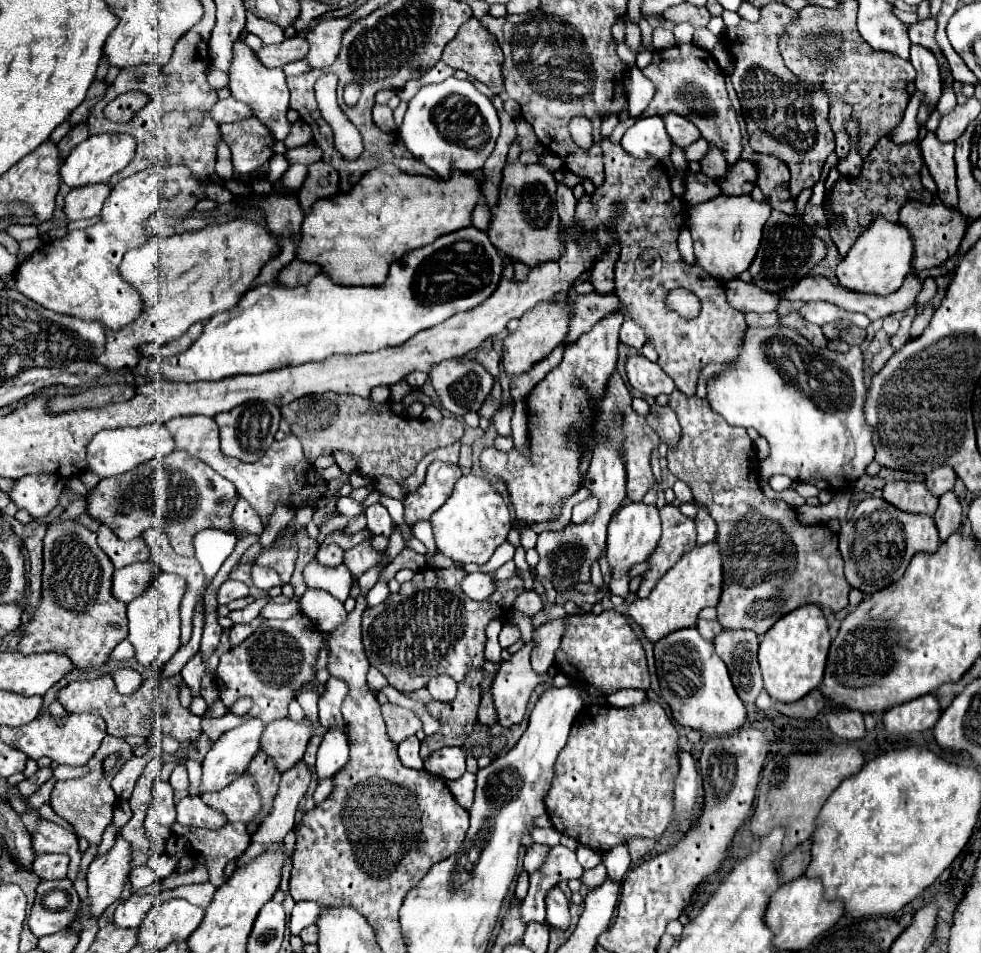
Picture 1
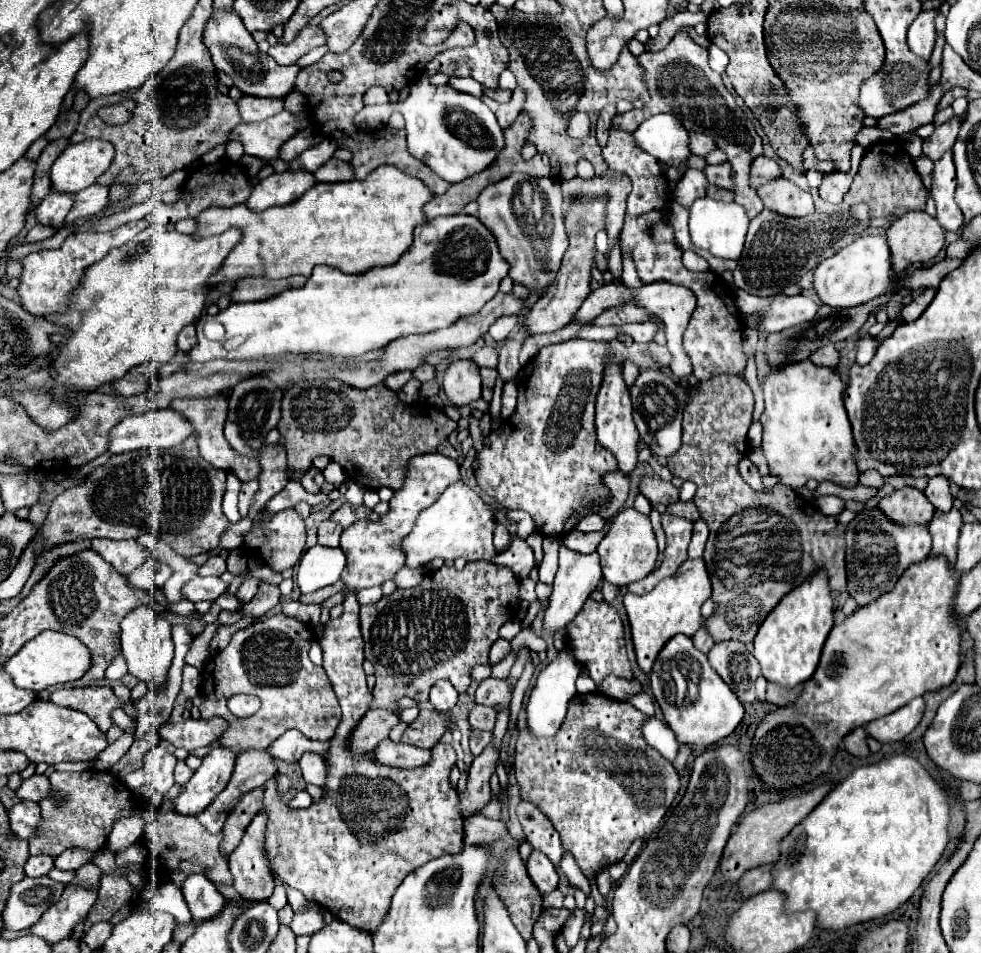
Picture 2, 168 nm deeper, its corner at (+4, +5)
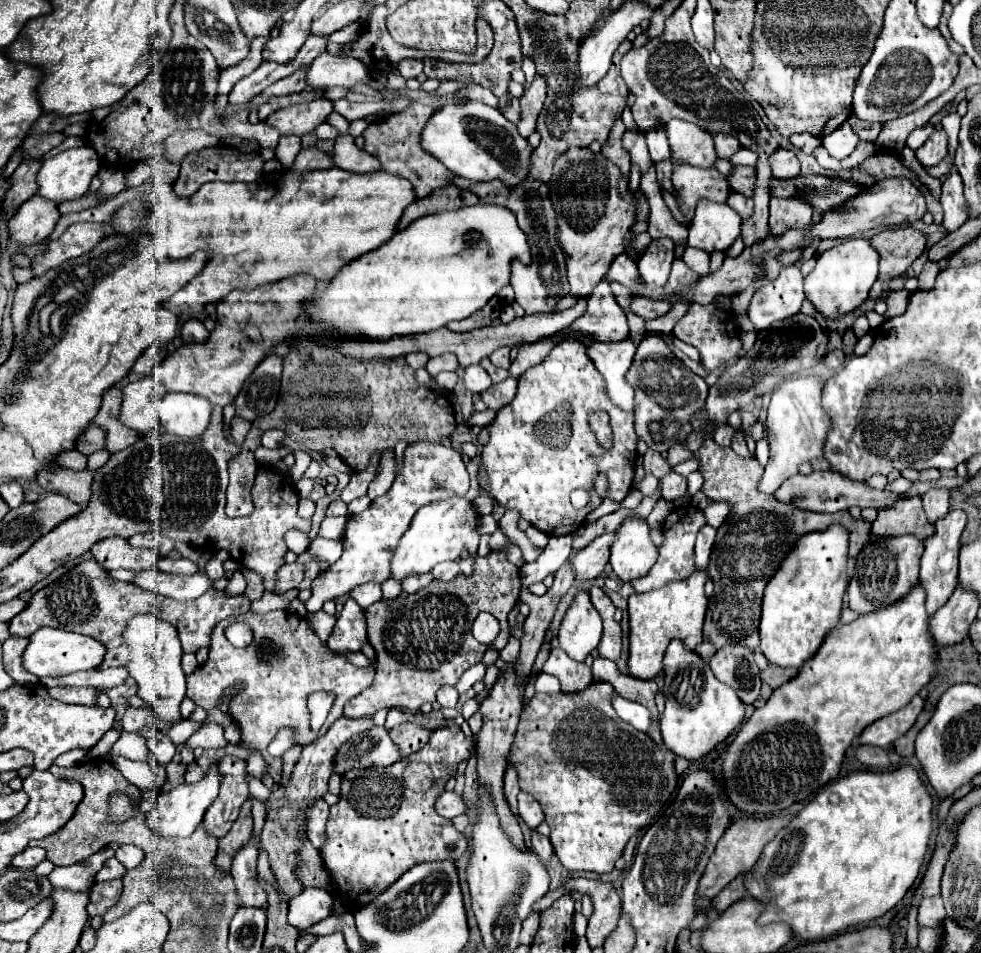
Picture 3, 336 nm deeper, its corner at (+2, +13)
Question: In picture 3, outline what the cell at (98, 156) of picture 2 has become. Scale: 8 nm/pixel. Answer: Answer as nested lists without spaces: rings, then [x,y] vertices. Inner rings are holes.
[[[67,148],[65,152],[45,158],[37,174],[39,194],[53,202],[75,200],[87,192],[89,182],[97,172],[99,156],[95,148]]]

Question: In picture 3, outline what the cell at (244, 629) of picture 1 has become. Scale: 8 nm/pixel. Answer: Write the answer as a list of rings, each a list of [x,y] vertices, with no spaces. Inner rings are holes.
[[[285,564],[277,570],[277,580],[275,580],[275,594],[283,594],[287,590],[293,590],[299,586],[303,578],[303,564]]]

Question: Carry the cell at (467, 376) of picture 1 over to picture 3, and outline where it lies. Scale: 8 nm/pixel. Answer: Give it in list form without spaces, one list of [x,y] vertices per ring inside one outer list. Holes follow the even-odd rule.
[[[471,364],[469,368],[463,370],[463,384],[467,390],[479,394],[487,390],[487,372],[479,364]]]

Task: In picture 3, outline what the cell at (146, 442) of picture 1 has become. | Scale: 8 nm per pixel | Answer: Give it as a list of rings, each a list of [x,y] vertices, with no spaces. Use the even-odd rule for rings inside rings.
[[[169,392],[159,404],[159,416],[165,432],[193,438],[207,428],[211,404],[195,394]]]

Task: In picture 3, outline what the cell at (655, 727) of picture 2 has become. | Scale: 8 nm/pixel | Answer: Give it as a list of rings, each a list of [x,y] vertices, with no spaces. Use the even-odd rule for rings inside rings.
[[[613,696],[613,708],[617,710],[617,714],[629,722],[631,726],[635,726],[639,732],[649,734],[649,728],[653,728],[653,716],[649,716],[649,710],[637,702],[629,702],[621,696]]]

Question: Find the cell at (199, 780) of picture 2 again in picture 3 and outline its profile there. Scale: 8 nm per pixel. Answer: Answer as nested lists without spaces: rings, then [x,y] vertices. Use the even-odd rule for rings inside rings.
[[[213,762],[199,782],[191,782],[191,784],[189,782],[181,782],[175,788],[171,788],[169,792],[161,792],[157,796],[155,810],[151,810],[149,816],[147,816],[149,828],[153,832],[161,834],[161,836],[171,836],[171,838],[175,838],[175,836],[179,836],[179,838],[191,836],[195,832],[195,828],[201,824],[203,814],[209,808],[209,804],[213,804],[213,800],[217,798],[219,786],[221,786],[219,762]]]

